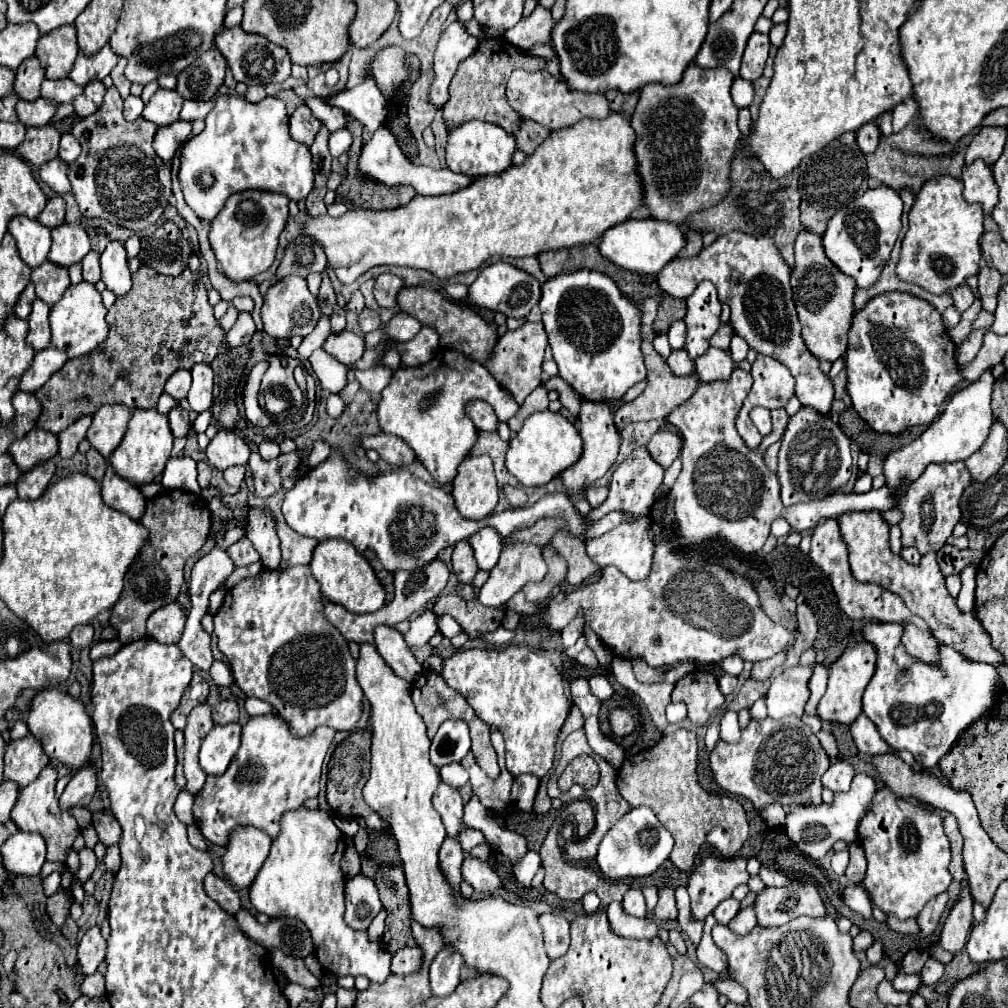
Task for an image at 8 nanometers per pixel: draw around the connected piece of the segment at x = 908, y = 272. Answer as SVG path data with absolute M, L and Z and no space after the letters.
M938 176L928 180L916 196L916 202L908 214L910 228L902 240L900 260L896 276L904 282L918 284L932 294L950 292L980 270L980 236L982 228L982 206L970 206L962 198L962 182L950 176Z

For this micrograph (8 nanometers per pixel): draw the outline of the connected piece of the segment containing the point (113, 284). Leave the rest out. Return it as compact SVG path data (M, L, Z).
M116 240L108 242L106 250L100 254L100 266L102 266L102 282L106 284L106 288L116 296L124 296L132 286L124 246Z

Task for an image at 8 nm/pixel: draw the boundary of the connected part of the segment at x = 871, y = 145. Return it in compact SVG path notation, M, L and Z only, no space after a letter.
M870 122L870 124L864 124L858 134L856 134L856 142L860 146L860 150L864 154L870 154L876 150L878 142L880 142L880 128L876 126L876 122Z

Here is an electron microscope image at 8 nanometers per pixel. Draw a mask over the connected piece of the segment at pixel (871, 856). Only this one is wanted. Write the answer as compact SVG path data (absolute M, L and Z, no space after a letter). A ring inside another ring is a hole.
M886 786L876 790L872 804L858 826L858 840L866 850L866 860L868 860L868 870L862 884L886 914L896 914L902 920L916 918L928 900L948 890L948 884L952 882L952 876L948 872L950 842L942 828L942 816L934 814L920 802L898 798Z

